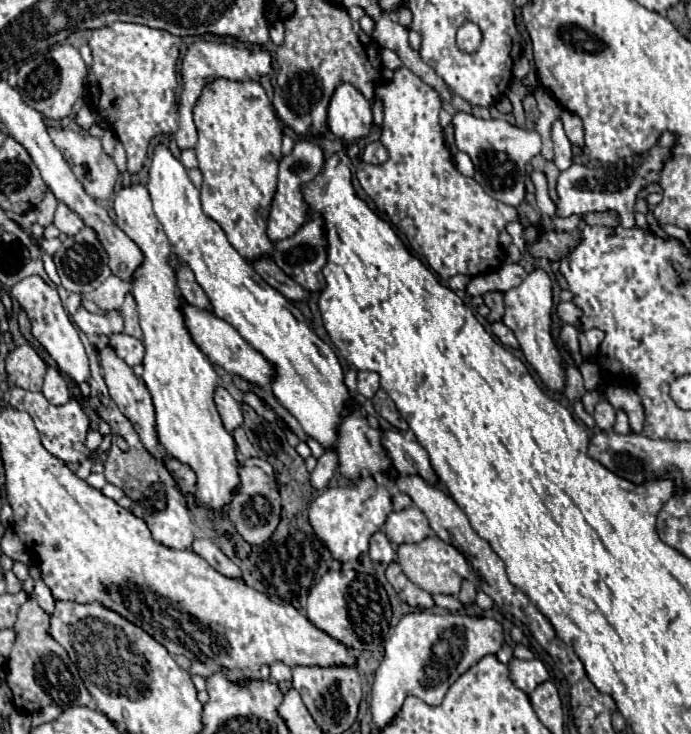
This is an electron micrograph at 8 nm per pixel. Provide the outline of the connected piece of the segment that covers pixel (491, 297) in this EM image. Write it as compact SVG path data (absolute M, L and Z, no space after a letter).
M497 292L497 294L485 294L485 304L491 308L491 314L487 316L487 320L489 322L495 322L495 320L501 320L501 316L503 316L503 298L501 298L501 294Z

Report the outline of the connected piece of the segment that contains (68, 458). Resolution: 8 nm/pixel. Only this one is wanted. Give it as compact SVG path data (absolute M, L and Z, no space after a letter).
M15 386L9 392L9 404L15 410L25 410L33 418L33 422L35 422L39 434L41 434L43 446L53 456L57 456L59 460L63 460L63 462L79 462L81 464L91 456L91 450L85 446L85 436L89 432L89 418L87 418L87 414L83 412L81 404L75 398L71 398L63 406L55 406L41 392L29 392L29 390L23 390L23 388Z

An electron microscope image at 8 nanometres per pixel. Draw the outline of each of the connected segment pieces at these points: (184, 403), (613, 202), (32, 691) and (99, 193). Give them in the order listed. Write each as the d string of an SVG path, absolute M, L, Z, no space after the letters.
M131 184L115 194L115 224L141 248L143 262L133 274L133 298L137 302L141 330L143 330L143 382L147 384L155 412L157 412L157 436L167 452L189 464L197 474L197 504L211 510L221 510L231 500L233 488L239 484L235 442L223 428L219 412L213 402L217 388L217 372L201 348L193 342L183 316L183 298L177 288L177 270L171 266L175 258L171 244L159 224L151 196L143 184Z
M663 134L659 144L645 152L645 154L637 154L633 158L623 158L615 164L607 164L607 166L595 166L595 168L587 168L583 164L573 162L567 170L563 170L557 178L557 216L559 218L569 218L569 216L579 216L583 218L589 212L607 212L613 210L619 214L619 222L623 228L633 228L635 226L635 218L633 218L633 202L637 198L637 192L647 186L649 182L657 182L661 166L665 162L665 158L669 156L667 150L673 146L675 138L673 134Z
M29 598L17 612L15 622L15 644L11 656L7 660L7 686L13 692L13 702L19 710L29 714L37 712L43 706L55 704L61 710L71 706L87 706L91 702L91 694L85 688L77 666L69 660L65 648L57 644L49 634L49 614L37 604L37 600Z
M47 126L47 132L49 132L53 144L61 150L69 168L75 172L75 178L83 184L85 192L89 196L93 196L95 200L107 200L111 196L113 188L115 188L115 180L119 176L119 170L117 170L113 158L103 152L99 138L95 138L91 134L85 134L85 132L69 130L69 128L61 130L61 128L55 128L55 126Z

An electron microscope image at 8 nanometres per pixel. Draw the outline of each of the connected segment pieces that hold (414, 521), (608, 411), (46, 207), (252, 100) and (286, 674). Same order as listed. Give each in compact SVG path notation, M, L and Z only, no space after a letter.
M409 506L399 512L391 512L385 522L385 534L393 544L403 542L421 542L431 534L427 518L415 506Z
M601 400L597 406L595 406L595 424L601 428L601 430L611 430L613 424L615 424L615 410L613 406L607 402L607 400Z
M47 192L45 200L43 200L43 202L37 206L37 210L35 210L37 224L41 224L43 228L51 226L51 224L53 224L53 216L55 216L55 208L57 208L57 198L55 198L51 192Z
M215 80L213 84L205 86L203 88L203 94L201 98L197 100L195 108L193 108L193 118L195 118L195 126L197 126L197 132L199 132L199 142L195 146L195 152L197 152L197 160L199 160L199 170L203 172L203 186L201 186L201 204L203 204L203 212L213 218L221 228L223 232L227 234L227 240L231 242L231 246L247 260L255 260L255 256L271 256L275 246L273 242L269 240L267 236L267 216L263 214L269 214L271 210L271 202L273 202L273 196L275 196L275 186L277 186L277 164L279 164L279 158L281 158L281 126L275 118L275 112L273 112L273 106L263 90L263 86L259 82L231 82L231 80Z
M275 662L275 664L271 666L271 676L273 676L273 680L277 680L277 682L291 680L291 668L289 668L287 664L283 664L283 662Z

